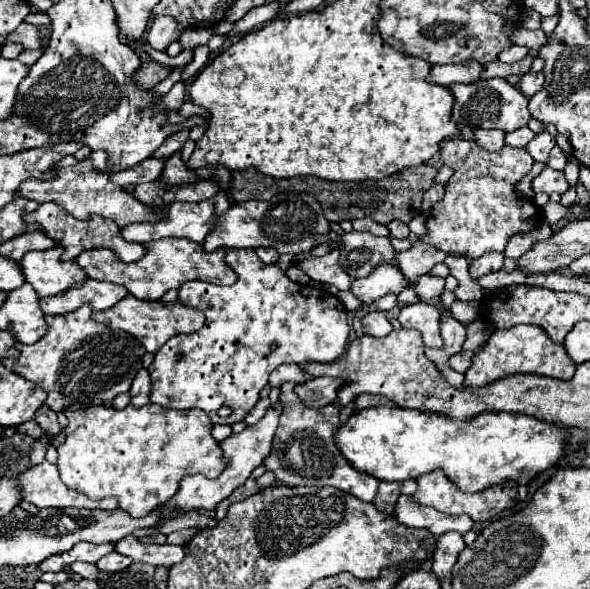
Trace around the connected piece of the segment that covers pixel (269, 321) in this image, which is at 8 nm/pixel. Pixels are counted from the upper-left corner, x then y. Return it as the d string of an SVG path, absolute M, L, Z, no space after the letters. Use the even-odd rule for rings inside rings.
M231 249L225 255L225 263L235 269L237 283L221 287L203 281L187 281L179 287L179 303L201 311L205 315L205 325L201 331L191 335L171 337L155 353L149 375L153 383L151 403L167 409L201 409L209 415L211 423L233 425L243 421L243 417L253 409L259 401L259 391L267 385L269 373L273 373L281 363L331 363L341 357L349 337L349 323L343 309L345 305L339 297L331 295L323 287L291 285L291 279L279 269L279 265L265 265L253 249ZM223 405L231 409L229 417L217 415Z

